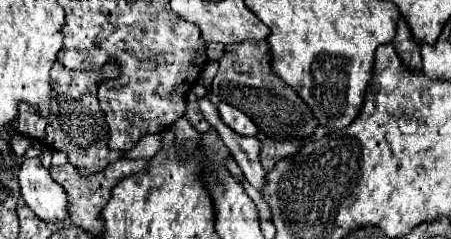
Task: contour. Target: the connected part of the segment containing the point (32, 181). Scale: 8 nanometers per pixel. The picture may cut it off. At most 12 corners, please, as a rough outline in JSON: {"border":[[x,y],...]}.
{"border":[[40,158],[22,162],[24,202],[42,222],[68,220],[66,190]]}

